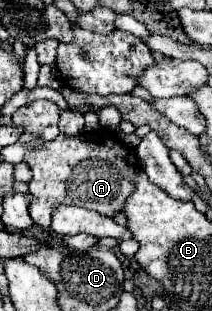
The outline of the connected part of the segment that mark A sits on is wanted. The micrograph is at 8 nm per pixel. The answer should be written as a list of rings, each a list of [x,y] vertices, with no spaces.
[[[84,132],[75,137],[57,135],[41,147],[25,153],[25,163],[33,171],[29,193],[33,195],[29,213],[35,225],[49,227],[51,215],[59,205],[77,205],[101,215],[113,217],[123,211],[125,199],[133,193],[133,179],[141,171],[135,151],[119,142],[111,133]]]

